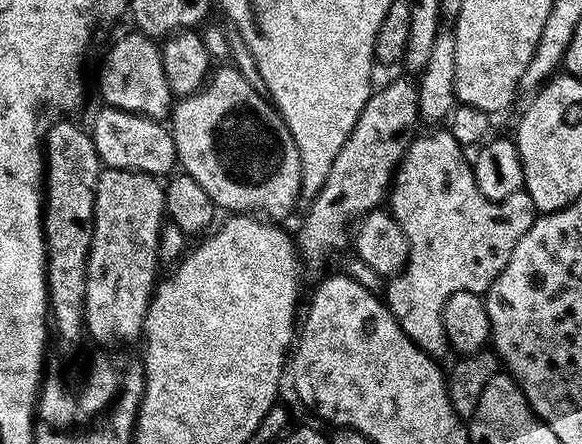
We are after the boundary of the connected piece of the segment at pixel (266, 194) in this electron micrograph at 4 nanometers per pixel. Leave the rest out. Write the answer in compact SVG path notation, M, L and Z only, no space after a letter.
M221 65L210 74L207 82L194 95L172 108L171 130L180 170L189 175L211 197L211 201L225 213L240 213L264 217L270 221L285 221L299 203L301 193L301 154L277 114L272 102L255 90L233 65Z

